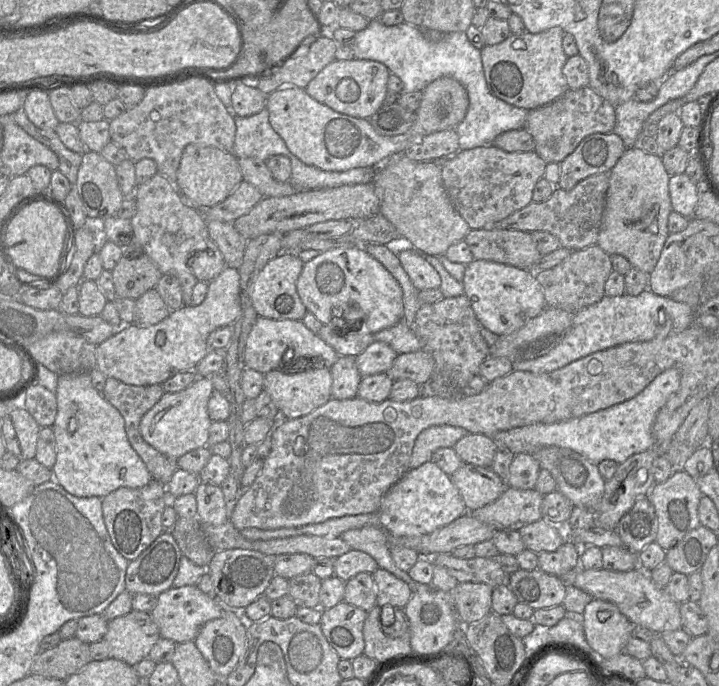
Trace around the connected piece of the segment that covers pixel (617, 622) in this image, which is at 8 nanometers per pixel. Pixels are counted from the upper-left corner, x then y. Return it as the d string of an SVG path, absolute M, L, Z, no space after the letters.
M593 599L583 612L586 641L601 659L622 653L634 626L616 605L605 600Z

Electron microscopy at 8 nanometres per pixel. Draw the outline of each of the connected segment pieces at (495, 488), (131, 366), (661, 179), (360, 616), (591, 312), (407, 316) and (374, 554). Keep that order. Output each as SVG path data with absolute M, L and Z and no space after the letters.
M463 463L450 477L462 496L468 512L492 503L508 487L506 481L490 467L469 463Z
M226 266L213 280L208 283L208 291L205 299L199 305L183 305L179 309L173 310L170 314L162 321L154 325L138 325L138 324L124 324L122 325L118 331L113 334L111 337L97 345L96 347L96 368L100 370L106 377L113 377L118 379L119 381L127 384L127 385L135 385L135 386L148 386L153 384L162 384L168 378L173 375L192 371L195 369L197 364L206 356L209 352L210 348L207 344L207 338L209 334L226 325L232 325L241 314L241 297L240 297L240 275L238 269Z
M636 146L627 148L609 172L609 186L597 245L610 256L624 256L633 268L648 275L654 270L666 239L670 235L668 218L673 210L669 194L669 179L662 157L648 154Z
M344 601L322 610L319 626L340 659L351 661L363 654L363 625L366 617L366 611Z
M646 289L638 296L626 293L614 297L605 295L599 302L573 315L570 330L548 354L533 360L514 363L513 371L549 373L598 351L625 343L647 342L656 337L681 332L690 327L694 319L695 308L676 302L670 297L659 296L650 289Z
M369 244L364 246L367 253L380 262L396 279L403 292L403 320L422 344L422 350L430 353L435 360L434 370L428 381L421 386L423 396L437 396L456 399L462 396L466 384L478 375L481 364L489 357L490 347L481 335L482 325L478 321L468 297L443 298L428 304L419 299L414 287L403 269L395 246Z
M365 526L351 529L343 532L340 537L351 549L370 555L376 561L378 568L390 572L407 583L413 592L429 589L430 586L414 582L407 572L396 566L389 551L389 535L381 527Z

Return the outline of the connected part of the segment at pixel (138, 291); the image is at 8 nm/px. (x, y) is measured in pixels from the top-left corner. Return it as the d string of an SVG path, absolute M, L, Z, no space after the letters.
M138 244L123 247L123 254L111 273L116 296L134 300L155 289L162 276L157 264Z

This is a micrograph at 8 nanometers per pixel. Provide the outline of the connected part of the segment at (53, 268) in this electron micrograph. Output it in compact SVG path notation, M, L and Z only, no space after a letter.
M35 202L24 208L7 226L4 232L4 248L7 257L18 270L24 269L38 279L50 277L64 265L64 272L69 268L72 258L68 261L69 240L65 235L65 222L59 210L46 202Z

